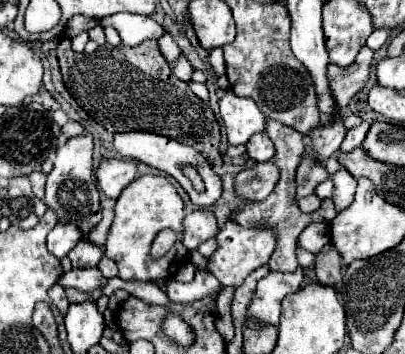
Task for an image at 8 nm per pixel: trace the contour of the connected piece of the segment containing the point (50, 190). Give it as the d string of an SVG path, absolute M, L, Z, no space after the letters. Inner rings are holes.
M83 134L69 138L57 148L55 166L47 176L43 202L57 214L59 224L75 224L83 232L83 240L89 240L89 232L101 222L99 190L93 178L93 136Z

